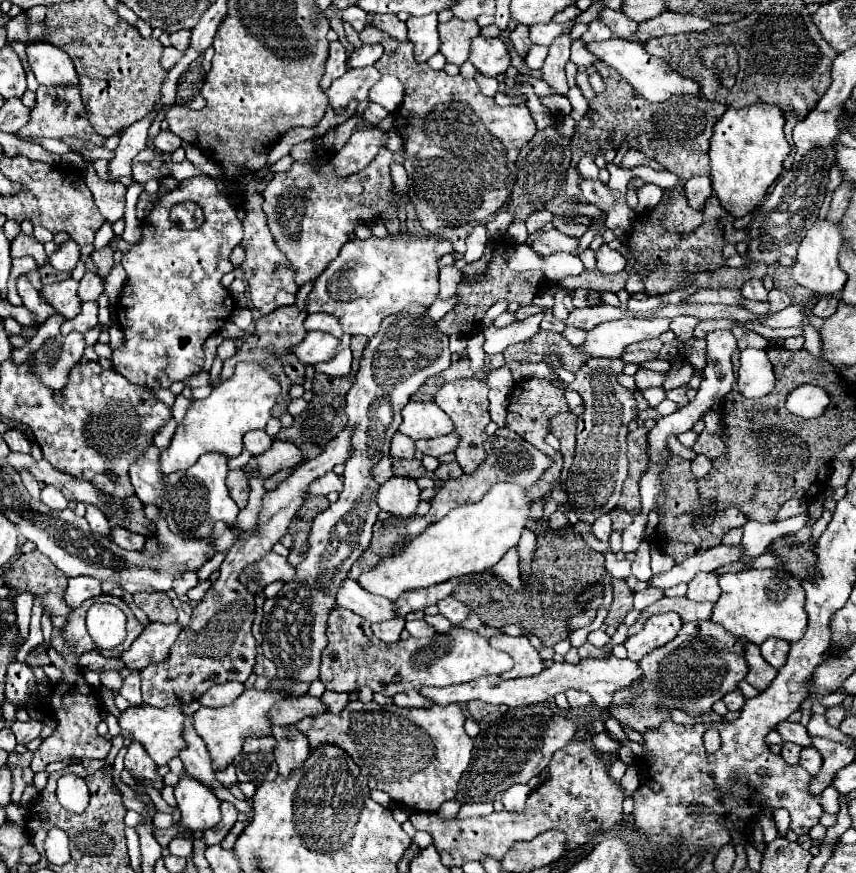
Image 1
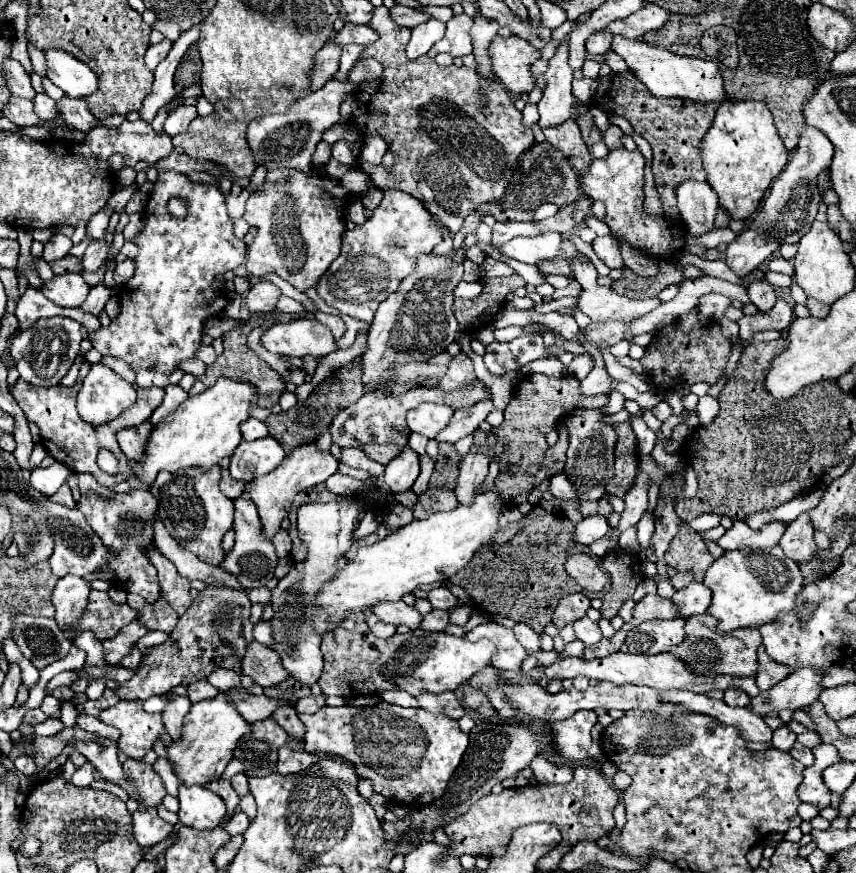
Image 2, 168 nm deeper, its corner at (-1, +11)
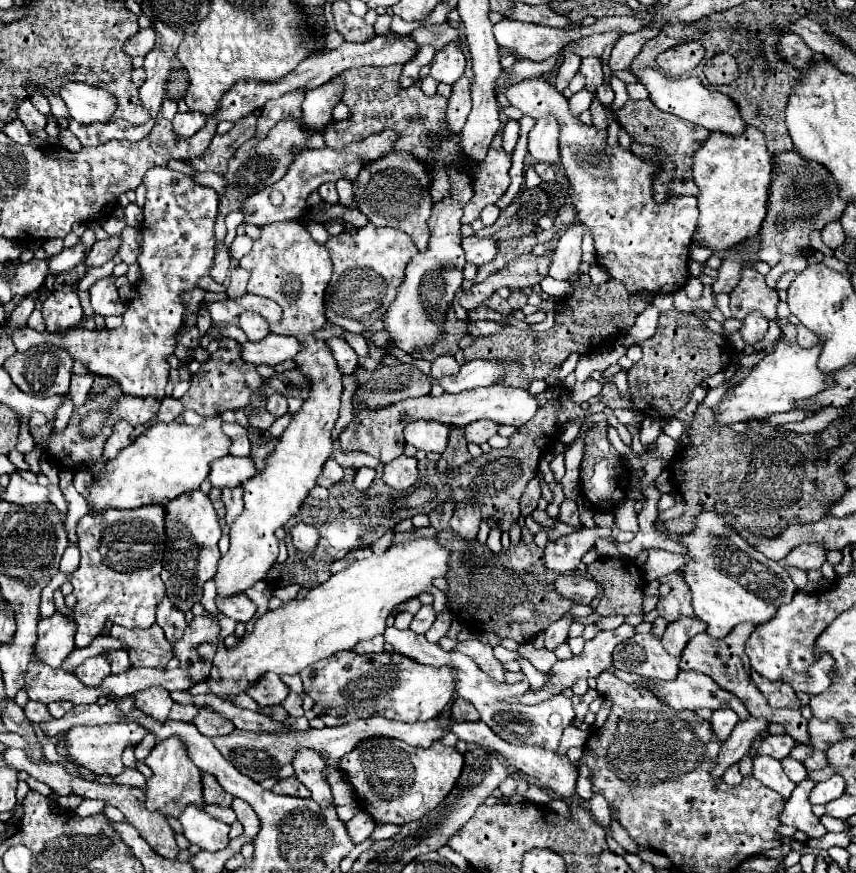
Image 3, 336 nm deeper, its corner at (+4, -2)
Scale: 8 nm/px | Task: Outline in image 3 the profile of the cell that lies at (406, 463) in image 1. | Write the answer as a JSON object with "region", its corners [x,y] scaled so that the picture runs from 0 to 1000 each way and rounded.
{"region":[[[391,514],[387,519],[387,526],[391,526],[398,535],[415,535],[415,537],[422,537],[422,535],[440,535],[443,533],[443,526],[438,526],[436,521],[429,521],[429,519],[415,519],[415,517],[398,517],[398,514]]]}

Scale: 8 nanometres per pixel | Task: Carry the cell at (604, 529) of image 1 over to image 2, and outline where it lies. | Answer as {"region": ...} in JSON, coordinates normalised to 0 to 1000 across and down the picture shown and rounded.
{"region":[[[701,589],[687,591],[678,600],[673,600],[673,621],[687,625],[694,619],[703,616],[710,607],[713,607],[713,603],[710,603],[710,598],[708,598],[706,591],[701,591]]]}

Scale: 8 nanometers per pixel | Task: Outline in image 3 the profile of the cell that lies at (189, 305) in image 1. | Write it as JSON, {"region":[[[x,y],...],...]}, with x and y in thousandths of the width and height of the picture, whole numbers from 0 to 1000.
{"region":[[[179,191],[169,198],[167,212],[172,214],[169,251],[167,251],[167,278],[160,297],[165,306],[165,322],[160,324],[160,340],[148,349],[144,370],[137,377],[104,379],[85,375],[78,384],[43,381],[36,375],[22,377],[15,384],[15,393],[22,404],[34,402],[41,395],[67,395],[83,404],[85,414],[95,414],[106,427],[137,434],[139,443],[148,452],[158,455],[193,455],[193,441],[197,432],[195,407],[207,395],[207,379],[214,372],[211,336],[228,331],[237,315],[244,315],[244,306],[251,294],[249,260],[254,251],[256,226],[246,214],[230,212],[225,203],[202,196],[197,191]]]}

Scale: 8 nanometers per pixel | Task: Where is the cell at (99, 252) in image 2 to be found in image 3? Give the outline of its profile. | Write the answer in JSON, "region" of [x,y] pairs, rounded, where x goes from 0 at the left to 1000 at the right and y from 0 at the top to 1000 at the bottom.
{"region":[[[134,269],[134,271],[125,271],[120,276],[113,276],[99,299],[102,306],[118,306],[123,304],[127,297],[132,297],[137,292],[141,283],[141,269]]]}

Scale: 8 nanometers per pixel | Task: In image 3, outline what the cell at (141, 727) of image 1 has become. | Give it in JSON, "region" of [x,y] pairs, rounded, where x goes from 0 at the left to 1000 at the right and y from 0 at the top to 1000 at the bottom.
{"region":[[[132,828],[132,830],[116,830],[116,833],[83,833],[74,849],[78,849],[78,860],[85,874],[104,881],[111,888],[139,888],[146,876],[141,874],[141,863],[148,853],[160,853],[169,844],[167,833],[160,828]]]}

